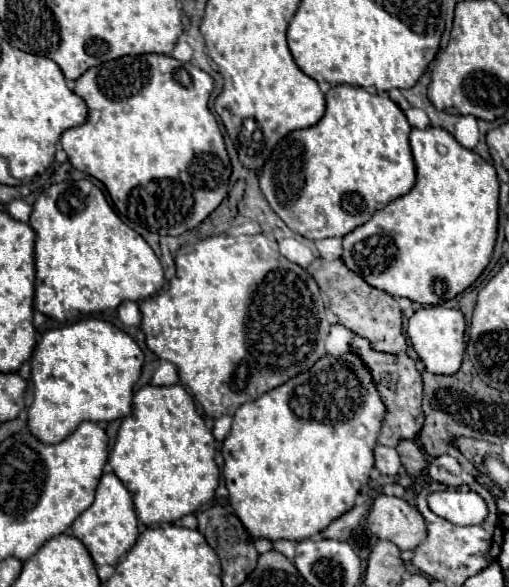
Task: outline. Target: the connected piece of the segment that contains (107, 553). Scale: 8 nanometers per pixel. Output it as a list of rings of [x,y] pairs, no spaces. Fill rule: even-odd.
[[[113,472],[103,474],[103,478],[97,486],[97,492],[95,492],[95,502],[73,522],[71,534],[87,546],[87,550],[93,556],[97,566],[101,566],[101,564],[115,566],[119,562],[119,558],[133,548],[133,544],[139,536],[133,500],[131,500],[131,494],[127,492],[127,488],[123,486],[123,482]]]

